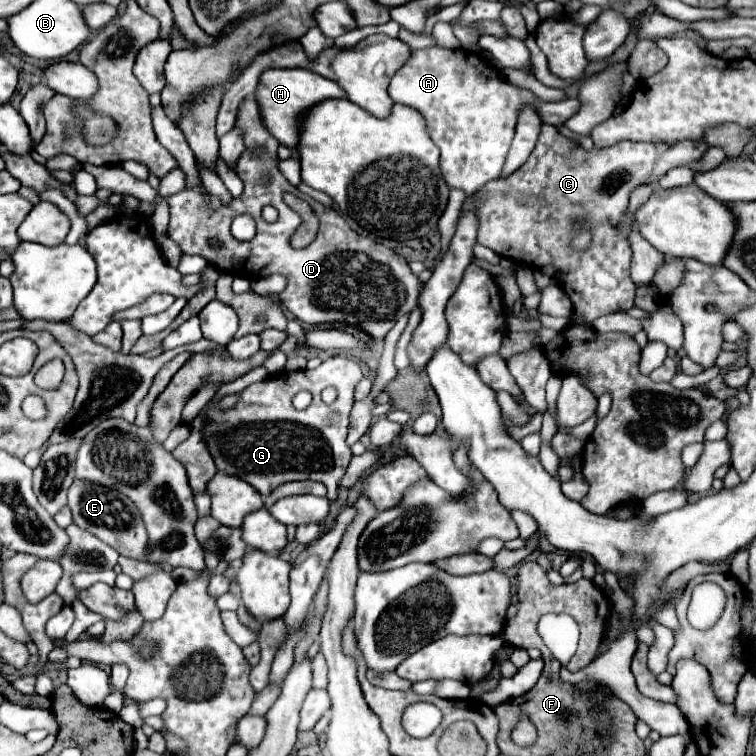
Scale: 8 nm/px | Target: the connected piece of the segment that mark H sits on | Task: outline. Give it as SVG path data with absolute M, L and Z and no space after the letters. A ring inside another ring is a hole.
M269 69L261 75L255 97L259 101L269 133L281 145L287 145L289 149L295 151L299 143L299 135L301 135L301 123L307 111L325 99L343 99L345 93L335 81L325 79L309 69Z

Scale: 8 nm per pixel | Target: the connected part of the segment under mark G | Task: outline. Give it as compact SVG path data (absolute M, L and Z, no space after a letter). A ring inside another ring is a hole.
M335 355L313 371L283 371L249 385L229 411L219 411L217 405L213 405L201 433L217 469L245 479L261 495L269 495L277 485L287 481L319 481L327 487L329 501L335 501L339 497L339 481L353 457L345 437L353 391L361 379L361 367L355 359ZM325 387L337 389L337 399L331 405L321 401L321 391ZM299 391L309 391L313 395L313 403L305 411L297 411L291 405L291 399Z

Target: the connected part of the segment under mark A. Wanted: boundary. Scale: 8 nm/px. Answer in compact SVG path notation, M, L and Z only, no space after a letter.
M437 46L411 52L409 61L391 79L389 95L395 103L403 103L413 109L419 109L419 113L427 121L429 137L441 149L441 169L443 169L447 185L463 189L467 195L473 195L487 181L497 179L501 175L507 151L511 147L513 133L515 133L517 117L525 105L531 105L533 109L537 109L541 121L549 125L565 123L579 109L577 99L565 99L565 101L555 101L555 103L539 101L531 91L505 81L501 73L497 71L497 67L483 55L458 48L446 49L445 57L444 50Z

